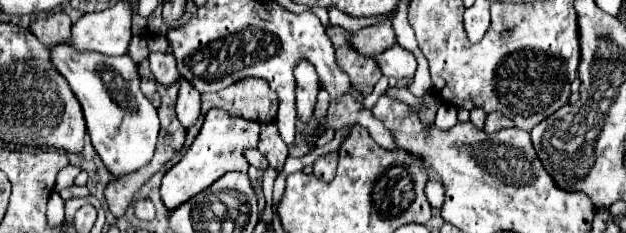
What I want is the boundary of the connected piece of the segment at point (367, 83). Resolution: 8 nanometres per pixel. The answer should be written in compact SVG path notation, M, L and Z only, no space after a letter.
M327 26L327 36L333 42L335 48L335 58L337 58L337 66L349 76L351 84L363 92L369 94L373 90L373 86L377 84L377 80L383 76L375 58L373 56L365 56L361 52L357 52L351 42L349 36L351 32L347 32L341 26Z

